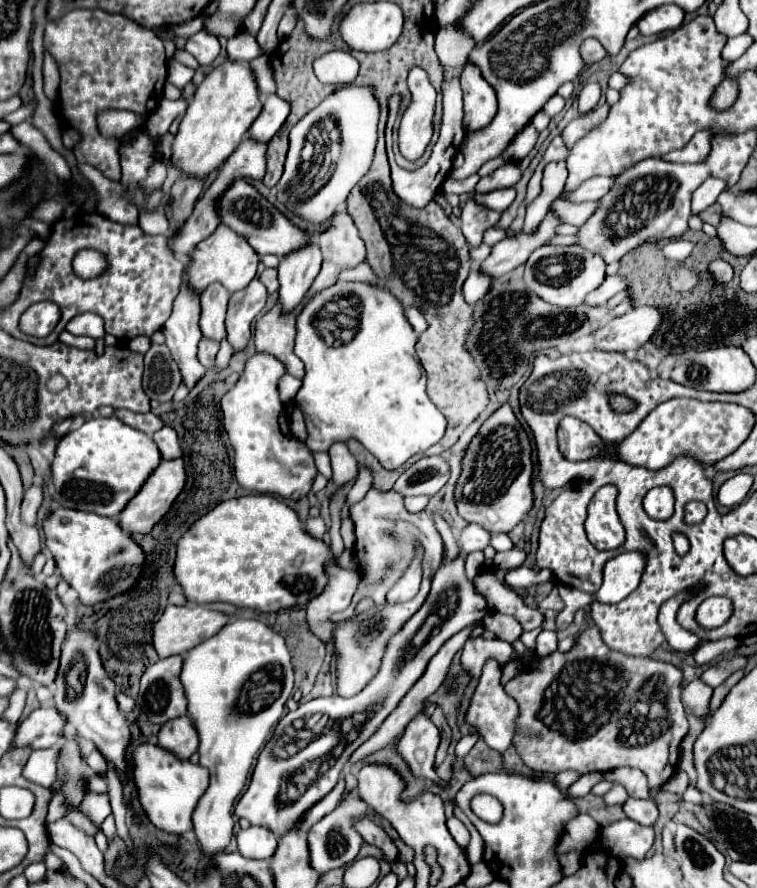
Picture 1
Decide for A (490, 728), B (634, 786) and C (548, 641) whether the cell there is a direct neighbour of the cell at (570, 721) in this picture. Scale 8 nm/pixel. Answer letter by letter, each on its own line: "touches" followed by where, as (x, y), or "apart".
A: touches (518, 715)
B: touches (633, 767)
C: touches (549, 654)

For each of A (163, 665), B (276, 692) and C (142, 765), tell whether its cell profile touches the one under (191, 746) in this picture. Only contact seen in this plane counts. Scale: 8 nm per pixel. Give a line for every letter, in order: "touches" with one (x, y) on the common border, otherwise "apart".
A: touches (174, 718)
B: touches (197, 730)
C: touches (172, 752)

